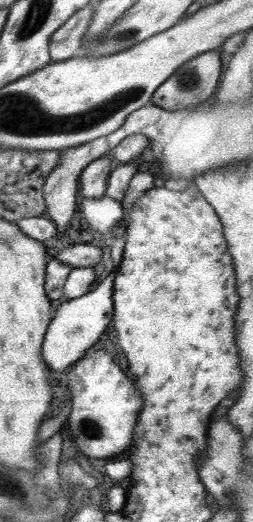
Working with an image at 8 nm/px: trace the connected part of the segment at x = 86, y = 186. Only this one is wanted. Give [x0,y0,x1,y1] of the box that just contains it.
[79,157,111,198]

